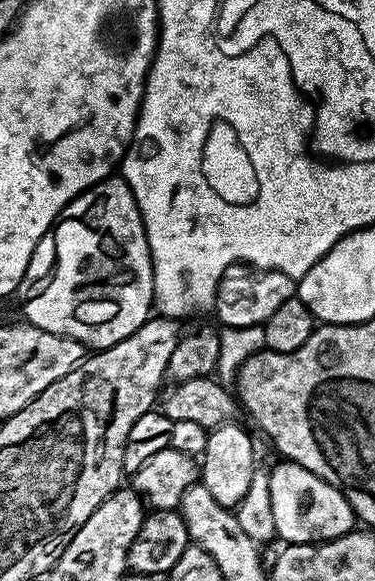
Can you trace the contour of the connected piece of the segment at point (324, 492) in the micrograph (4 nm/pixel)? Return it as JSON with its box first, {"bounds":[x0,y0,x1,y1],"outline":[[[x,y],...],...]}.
{"bounds":[269,460,355,544],"outline":[[[288,460],[278,461],[277,467],[272,467],[269,470],[269,487],[271,488],[271,513],[275,516],[275,528],[277,529],[277,538],[285,544],[320,544],[322,542],[329,542],[333,538],[342,538],[344,534],[350,533],[354,529],[355,515],[353,506],[345,498],[345,491],[336,490],[327,480],[323,480],[319,476],[315,476],[315,472],[307,472],[305,466],[300,466]]]}

